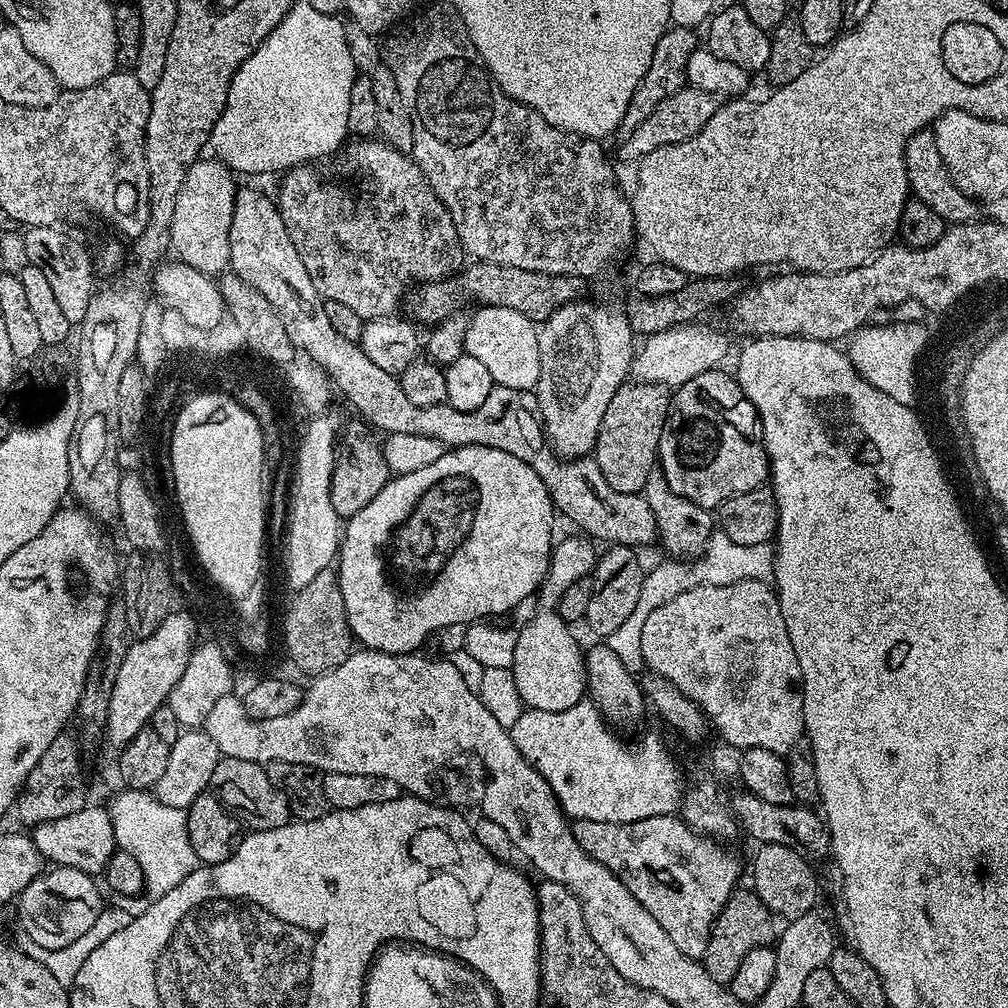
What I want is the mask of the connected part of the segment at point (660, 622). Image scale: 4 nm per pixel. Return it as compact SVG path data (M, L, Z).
M739 580L726 586L710 586L699 584L697 588L678 594L678 598L670 598L650 618L646 618L646 626L642 626L642 656L649 673L666 678L682 690L686 698L693 700L704 713L709 725L721 736L725 745L737 750L746 748L761 748L777 752L779 756L787 757L797 747L796 744L805 735L804 731L804 693L800 679L802 670L798 662L798 654L794 654L794 646L790 642L790 634L786 630L786 622L782 618L780 603L776 597L773 585L763 580Z

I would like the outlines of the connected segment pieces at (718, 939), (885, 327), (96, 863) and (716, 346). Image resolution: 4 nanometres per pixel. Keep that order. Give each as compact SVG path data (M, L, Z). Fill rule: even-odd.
M747 891L733 892L726 906L720 911L716 925L712 927L702 961L706 974L710 974L714 982L725 986L731 985L734 974L738 974L738 966L742 966L742 958L746 958L750 950L767 948L778 936L778 924L770 909L764 905L762 898L758 898L756 891Z
M876 324L856 329L847 341L846 354L852 360L852 364L860 372L862 378L866 378L866 382L870 382L870 386L874 386L878 390L882 390L882 394L890 394L890 398L894 398L894 402L902 402L903 404L912 406L916 400L916 363L920 360L920 355L924 352L924 347L929 347L930 332L923 328L920 324Z
M86 806L78 814L70 814L54 822L44 822L33 827L31 837L38 850L53 865L82 870L88 876L99 877L105 871L111 856L117 852L116 835L112 817L100 808Z
M693 322L683 324L677 328L671 328L665 332L659 332L653 336L647 337L643 341L644 344L639 345L638 351L632 357L631 375L642 384L662 384L669 390L675 390L681 384L690 382L690 378L698 378L698 374L702 374L706 370L723 365L724 355L728 352L728 340L716 328L704 324L708 322Z

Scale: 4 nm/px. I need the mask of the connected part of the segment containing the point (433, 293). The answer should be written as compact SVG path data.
M472 262L467 266L461 267L459 272L449 276L447 280L431 280L430 283L423 284L415 290L409 291L406 296L406 308L408 304L409 312L407 315L417 325L428 324L427 326L435 326L464 310L460 308L466 307L467 304L472 304L471 306L482 305L518 310L518 314L526 314L526 318L530 318L534 322L543 322L549 320L562 306L577 303L583 297L580 295L584 292L584 284L586 284L586 280L583 276L551 276L541 272L518 270L514 266Z

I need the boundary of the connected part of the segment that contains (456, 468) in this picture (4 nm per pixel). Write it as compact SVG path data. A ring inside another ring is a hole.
M462 446L445 450L438 462L433 462L422 470L414 470L410 474L401 476L393 475L388 485L358 514L347 517L340 537L340 550L338 553L338 575L340 589L342 590L342 602L346 602L346 614L348 625L353 637L360 640L365 649L386 654L402 654L407 656L415 653L439 628L452 628L455 624L467 626L477 622L487 621L489 618L500 618L503 612L516 608L520 604L520 596L528 592L538 583L543 585L550 572L550 561L553 559L554 539L552 540L552 516L554 517L554 505L542 478L522 462L522 458L514 458L514 454L506 454L502 450L494 450L490 446Z

